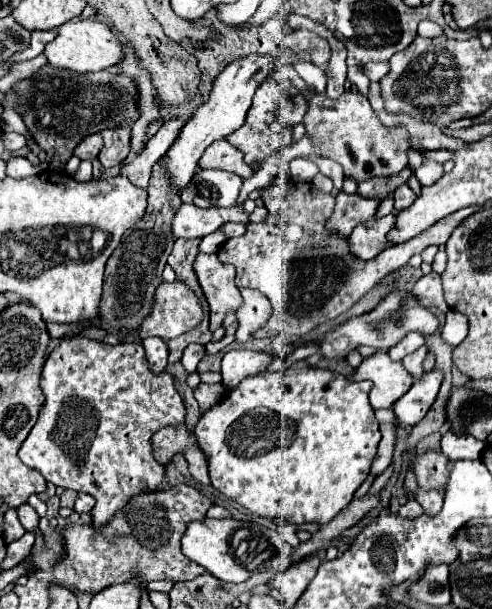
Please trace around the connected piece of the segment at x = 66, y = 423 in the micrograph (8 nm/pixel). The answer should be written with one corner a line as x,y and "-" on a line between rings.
83,337
59,339
47,355
39,385
45,393
45,405
29,437
23,441
19,457
55,487
75,489
95,497
93,525
109,521
115,509
127,505
127,497
159,489
165,479
165,469
157,461
151,461
151,433
159,425
179,425
179,421
185,421
185,405
169,373
153,375
147,369
141,343
105,345

